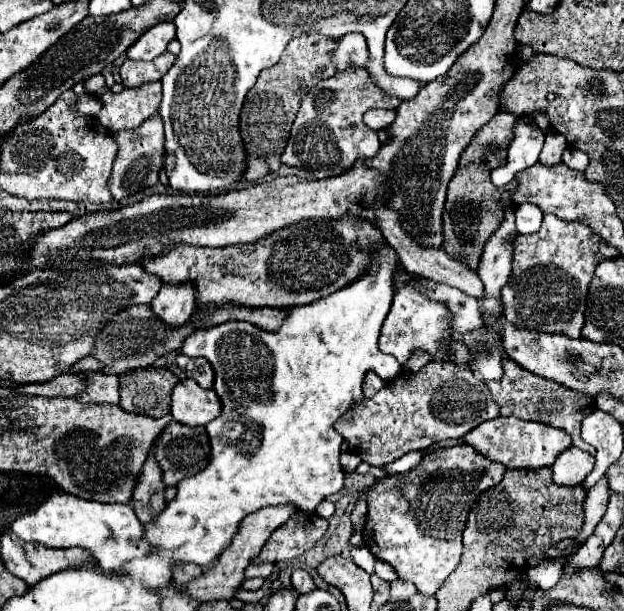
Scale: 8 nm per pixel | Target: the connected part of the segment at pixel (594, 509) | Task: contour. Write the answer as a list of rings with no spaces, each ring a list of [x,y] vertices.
[[[606,478],[598,480],[598,484],[594,486],[594,490],[588,492],[588,498],[586,498],[586,520],[584,520],[584,528],[582,528],[582,534],[578,536],[578,546],[592,534],[594,526],[600,522],[602,514],[606,512],[606,502],[608,502],[608,482]]]

